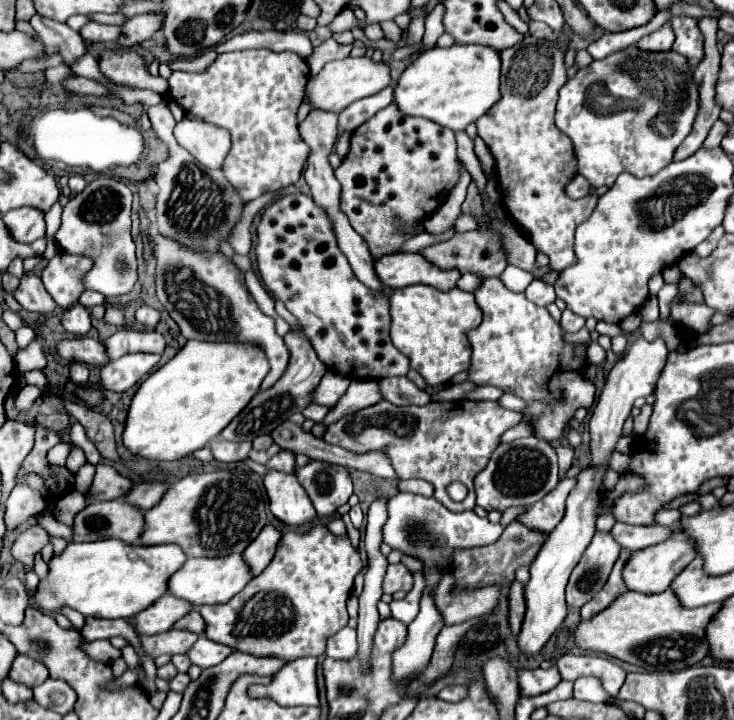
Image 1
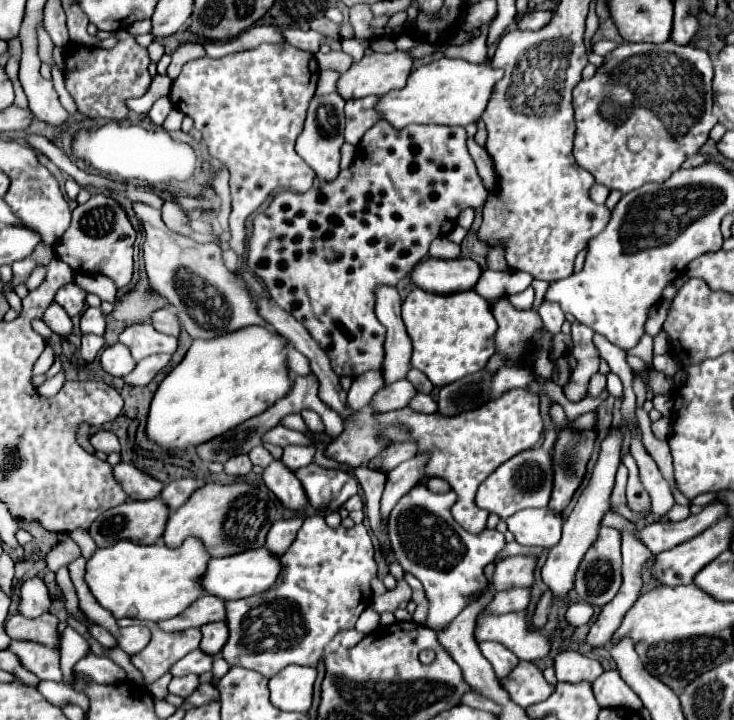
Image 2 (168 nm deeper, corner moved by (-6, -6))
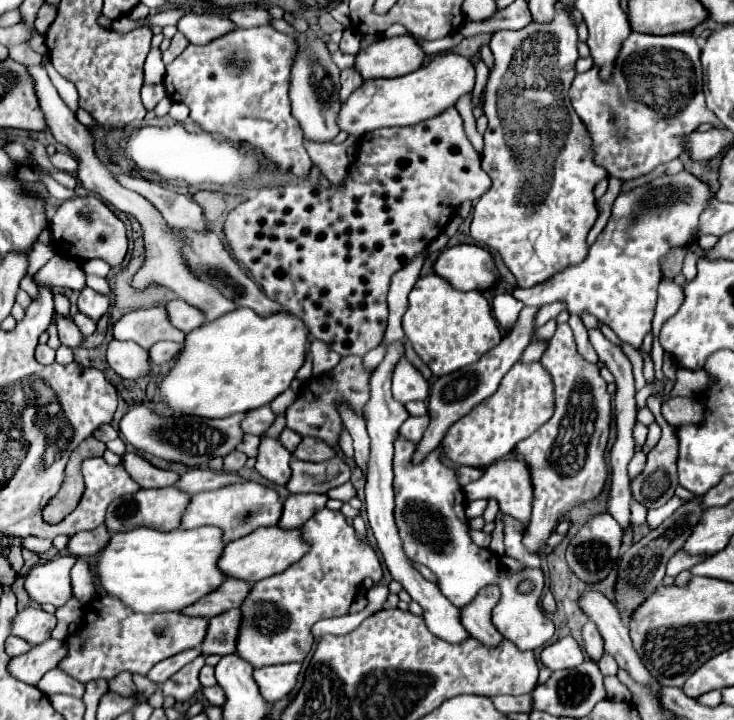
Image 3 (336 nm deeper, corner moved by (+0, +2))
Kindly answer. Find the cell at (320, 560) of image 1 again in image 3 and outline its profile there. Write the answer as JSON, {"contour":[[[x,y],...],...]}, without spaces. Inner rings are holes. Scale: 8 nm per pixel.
{"contour":[[[324,508],[306,520],[300,532],[304,532],[304,540],[312,544],[308,556],[302,556],[300,562],[282,574],[252,584],[252,592],[248,592],[240,606],[242,622],[236,654],[254,668],[302,662],[314,644],[312,626],[322,618],[348,614],[362,582],[366,578],[376,582],[382,578],[382,568],[370,542],[356,536],[354,526],[346,522],[342,512]]]}

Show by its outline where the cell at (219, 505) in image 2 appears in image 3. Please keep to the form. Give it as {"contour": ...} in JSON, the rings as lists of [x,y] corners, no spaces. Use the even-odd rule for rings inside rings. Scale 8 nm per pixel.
{"contour":[[[246,480],[246,482],[236,482],[236,484],[228,484],[224,488],[218,488],[218,490],[198,492],[198,494],[190,496],[186,512],[180,520],[180,528],[216,526],[222,530],[222,540],[228,544],[232,540],[248,536],[256,528],[276,526],[280,512],[282,512],[282,502],[274,488]]]}

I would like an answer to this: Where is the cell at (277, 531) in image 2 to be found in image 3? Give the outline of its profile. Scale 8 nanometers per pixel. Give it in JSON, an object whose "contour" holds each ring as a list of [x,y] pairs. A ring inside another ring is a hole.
{"contour":[[[290,494],[284,500],[282,516],[278,526],[280,528],[300,528],[310,516],[324,508],[328,496],[326,494]]]}

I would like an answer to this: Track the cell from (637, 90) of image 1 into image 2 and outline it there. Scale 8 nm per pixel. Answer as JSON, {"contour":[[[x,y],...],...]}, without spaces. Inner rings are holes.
{"contour":[[[672,40],[664,44],[622,42],[604,58],[604,64],[590,80],[580,80],[574,88],[574,112],[574,158],[582,168],[592,172],[598,184],[626,194],[648,182],[664,182],[686,158],[694,156],[704,146],[708,132],[718,124],[712,114],[710,54],[704,48],[692,44],[680,46]]]}

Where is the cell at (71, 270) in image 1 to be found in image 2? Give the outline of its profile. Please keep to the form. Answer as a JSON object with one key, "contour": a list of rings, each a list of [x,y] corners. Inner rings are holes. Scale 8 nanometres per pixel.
{"contour":[[[72,282],[58,290],[56,302],[66,310],[68,316],[76,316],[84,308],[84,296],[86,296],[86,292]]]}

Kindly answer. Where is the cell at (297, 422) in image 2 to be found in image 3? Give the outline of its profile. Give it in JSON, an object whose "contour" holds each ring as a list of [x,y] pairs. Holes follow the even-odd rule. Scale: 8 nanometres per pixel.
{"contour":[[[290,388],[286,390],[286,392],[282,392],[278,398],[274,398],[272,400],[272,404],[270,404],[270,408],[272,408],[272,412],[274,414],[286,414],[286,410],[288,410],[288,406],[296,400],[296,392],[292,392]]]}

